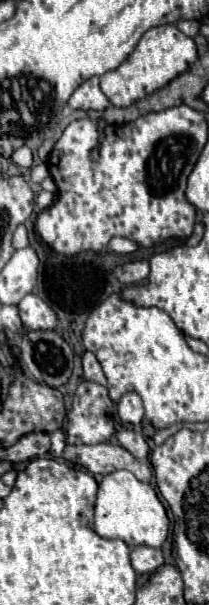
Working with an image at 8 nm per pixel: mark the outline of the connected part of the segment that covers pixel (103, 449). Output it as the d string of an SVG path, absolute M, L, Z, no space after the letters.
M102 442L94 446L66 446L62 458L72 464L84 466L92 474L102 474L102 476L116 472L120 468L130 470L140 482L148 482L152 476L148 464L138 462L128 450L110 442Z

